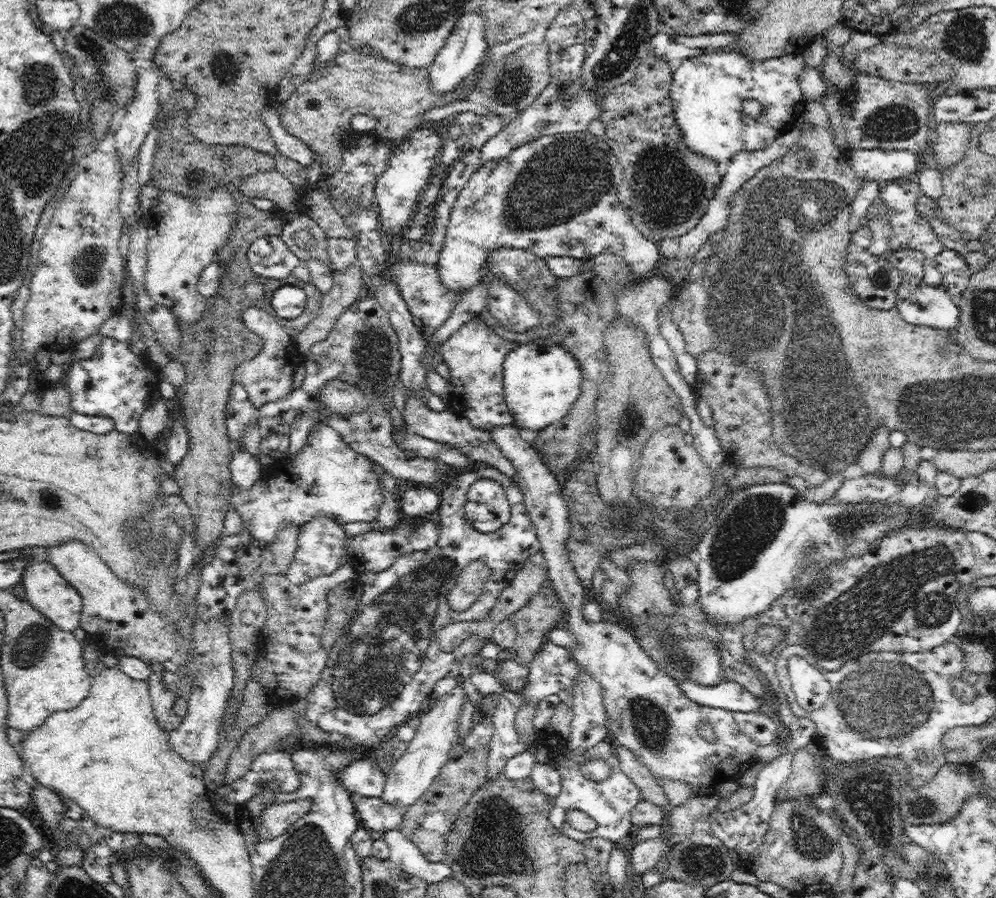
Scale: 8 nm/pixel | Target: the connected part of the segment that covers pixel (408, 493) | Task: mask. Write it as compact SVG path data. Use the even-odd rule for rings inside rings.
M422 484L398 492L400 509L402 509L404 516L408 517L424 516L434 512L436 509L438 510L440 499L441 495L436 489Z

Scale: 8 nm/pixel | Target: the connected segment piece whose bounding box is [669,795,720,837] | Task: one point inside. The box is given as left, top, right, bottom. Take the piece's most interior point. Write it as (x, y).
(682, 818)

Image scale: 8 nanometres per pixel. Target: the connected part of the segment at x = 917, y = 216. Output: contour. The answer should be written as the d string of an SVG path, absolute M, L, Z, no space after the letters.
M900 177L900 180L890 181L882 191L879 192L879 197L885 206L885 214L890 221L892 227L892 236L889 240L888 248L890 251L911 248L921 250L925 254L923 264L923 279L928 285L941 285L942 275L939 268L934 263L934 258L945 249L945 246L938 238L936 231L931 227L929 220L918 210L916 206L918 198L923 192L920 188L917 177Z

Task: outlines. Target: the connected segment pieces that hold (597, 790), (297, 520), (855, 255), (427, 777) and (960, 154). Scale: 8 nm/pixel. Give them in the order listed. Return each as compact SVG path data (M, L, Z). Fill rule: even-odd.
M549 729L542 730L540 736L535 736L533 746L546 747L552 755L553 764L556 764L555 768L561 777L561 784L563 785L560 790L560 796L555 799L555 806L552 806L550 821L552 826L556 827L556 830L562 831L564 835L568 835L576 841L586 841L590 838L602 838L610 840L616 844L622 839L628 838L632 832L631 826L631 813L634 810L634 806L640 802L641 795L640 790L632 783L632 780L628 776L622 773L620 769L617 752L615 751L616 745L611 739L602 740L598 742L596 746L588 748L584 754L579 752L573 752L566 748L566 739L560 734L555 734ZM604 759L609 761L612 772L610 776L604 780L604 782L594 782L585 778L579 770L582 760ZM580 810L587 813L590 818L597 822L596 830L593 832L580 832L580 830L574 830L572 824L570 824L568 811Z
M317 422L312 426L304 448L295 455L286 456L281 462L262 466L260 478L250 490L240 490L230 482L229 510L236 509L246 529L255 539L270 543L276 538L278 531L286 523L294 523L301 527L305 522L318 515L338 521L340 525L348 522L374 522L384 502L384 493L380 482L372 469L368 457L350 448L340 434L330 426Z
M851 245L846 254L846 275L867 306L880 310L895 307L902 275L888 259Z
M456 685L451 691L432 701L427 713L420 713L414 738L407 743L404 754L394 763L392 770L388 771L380 801L404 810L413 806L429 790L440 770L446 765L448 753L457 740L458 718L462 712L460 707L465 695L462 686Z
M937 122L931 157L936 159L939 170L946 170L964 158L972 127L973 124L968 122Z

